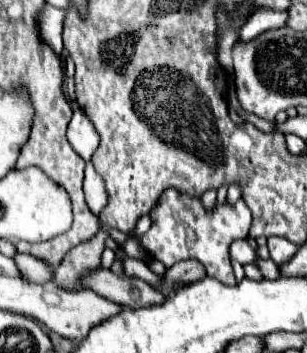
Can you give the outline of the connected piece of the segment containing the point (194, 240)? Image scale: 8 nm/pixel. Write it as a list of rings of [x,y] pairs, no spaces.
[[[167,190],[149,216],[153,218],[153,226],[139,240],[151,258],[163,262],[165,268],[171,268],[181,260],[199,260],[205,266],[207,276],[231,286],[235,284],[229,246],[235,240],[249,238],[251,226],[251,212],[243,200],[239,200],[235,206],[215,206],[215,210],[209,214],[199,198],[179,194],[177,190]]]

